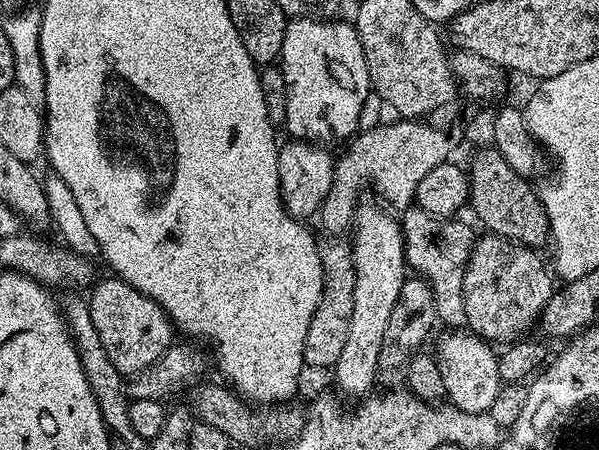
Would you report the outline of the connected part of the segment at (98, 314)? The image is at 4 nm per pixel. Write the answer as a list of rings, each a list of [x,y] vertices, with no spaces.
[[[100,278],[90,288],[87,307],[110,361],[122,376],[134,377],[146,367],[154,367],[158,359],[173,346],[173,324],[159,303],[142,295],[123,279],[110,278]]]

